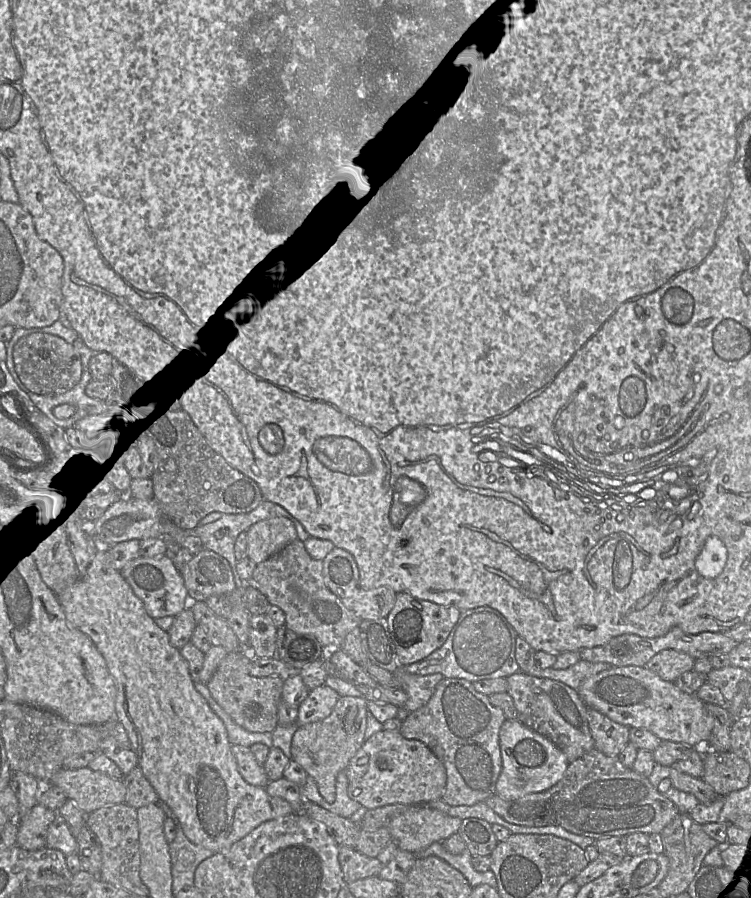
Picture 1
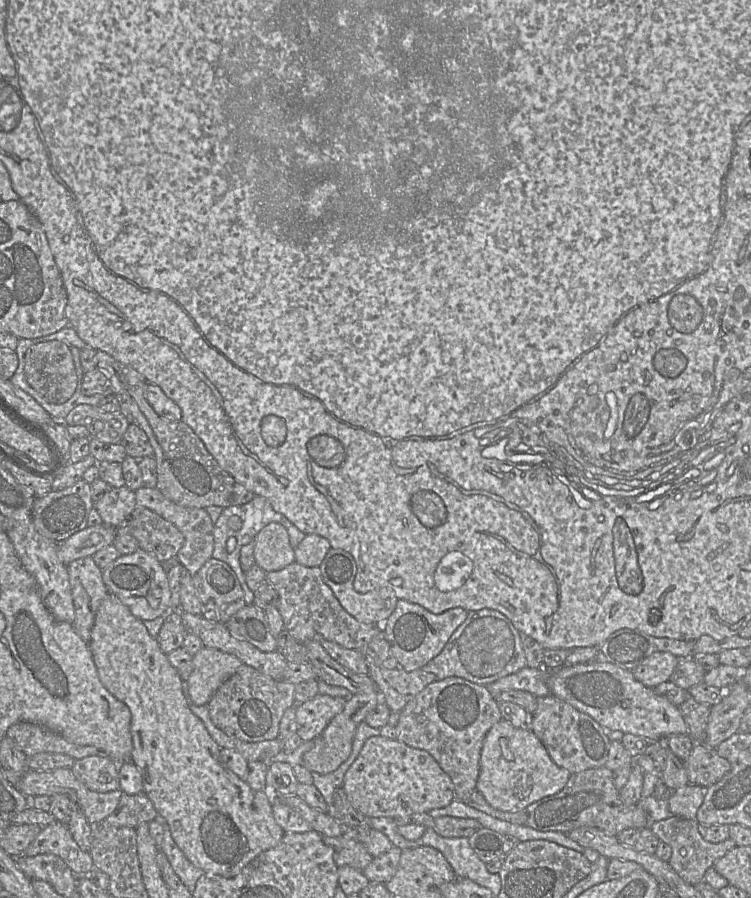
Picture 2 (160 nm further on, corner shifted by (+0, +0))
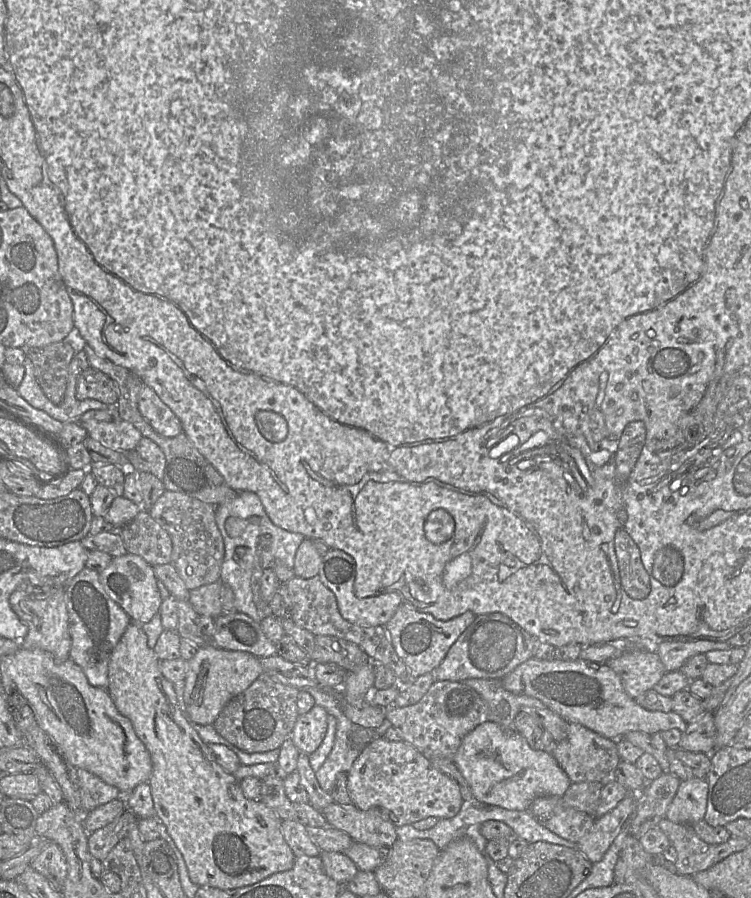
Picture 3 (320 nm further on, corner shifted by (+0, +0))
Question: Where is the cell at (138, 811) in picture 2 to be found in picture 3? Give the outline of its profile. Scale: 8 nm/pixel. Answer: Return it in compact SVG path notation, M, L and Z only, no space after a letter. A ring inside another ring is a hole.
M126 808L110 824L88 835L88 848L91 855L103 861L116 844L127 837L132 824L137 823L138 817Z

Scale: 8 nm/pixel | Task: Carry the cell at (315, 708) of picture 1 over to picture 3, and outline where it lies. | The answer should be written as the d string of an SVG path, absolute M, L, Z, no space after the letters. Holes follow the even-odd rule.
M319 705L298 716L290 737L300 753L310 755L318 749L327 731L327 718L328 712Z

